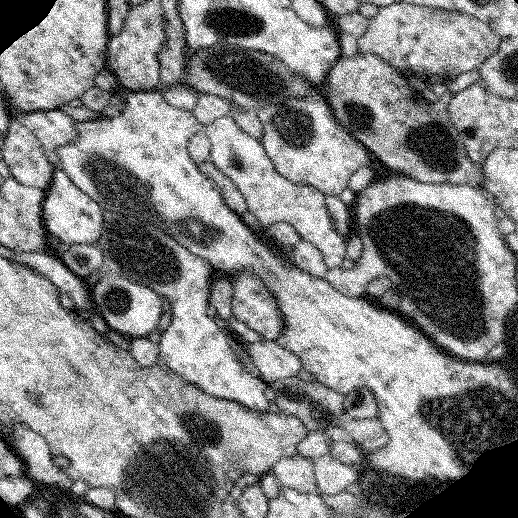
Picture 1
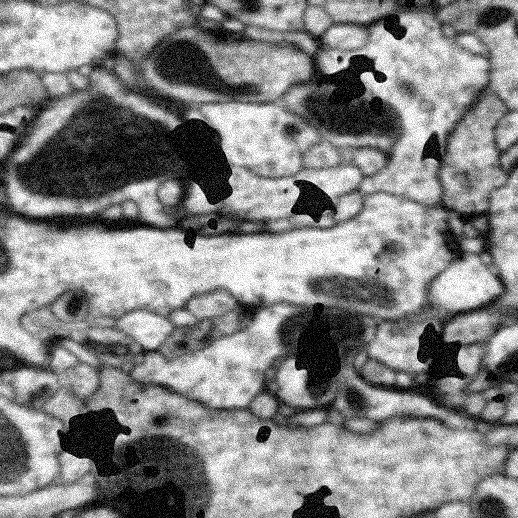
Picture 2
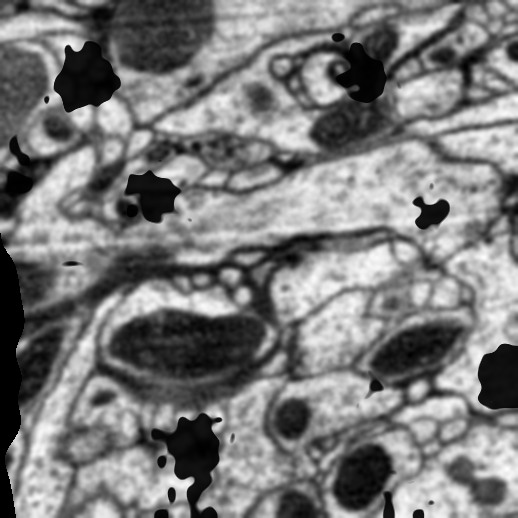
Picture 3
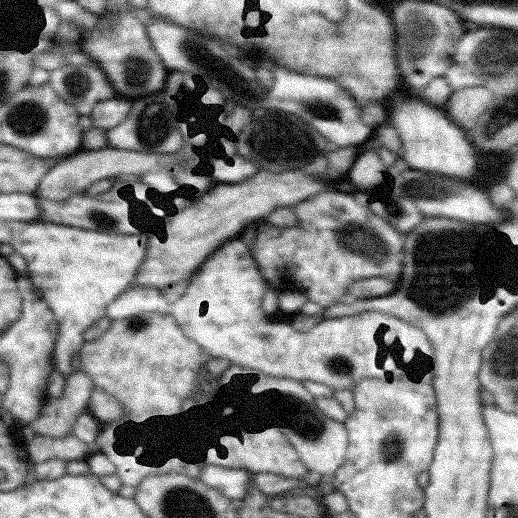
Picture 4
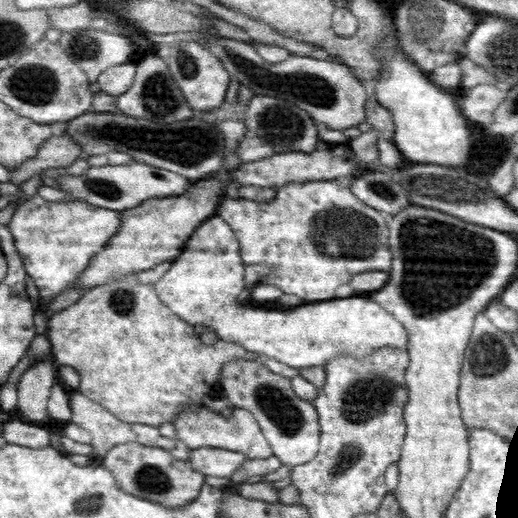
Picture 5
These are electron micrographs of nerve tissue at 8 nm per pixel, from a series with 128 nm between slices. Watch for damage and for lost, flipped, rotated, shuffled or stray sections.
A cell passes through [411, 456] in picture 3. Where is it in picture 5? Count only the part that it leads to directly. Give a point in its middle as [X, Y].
[146, 471]

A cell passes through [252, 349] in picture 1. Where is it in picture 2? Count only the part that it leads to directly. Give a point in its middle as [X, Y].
[151, 330]

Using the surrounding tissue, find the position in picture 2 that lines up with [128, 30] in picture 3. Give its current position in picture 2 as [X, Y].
[120, 483]

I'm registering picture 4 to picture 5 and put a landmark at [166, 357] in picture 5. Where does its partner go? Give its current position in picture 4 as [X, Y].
[188, 379]

